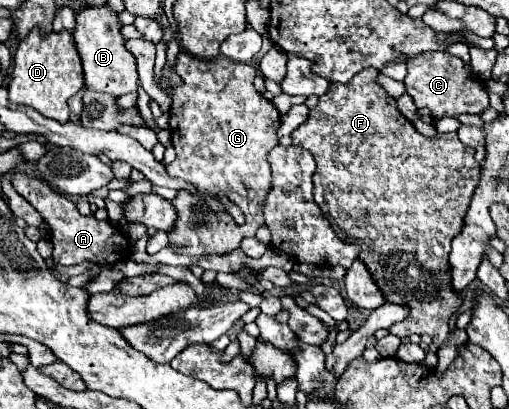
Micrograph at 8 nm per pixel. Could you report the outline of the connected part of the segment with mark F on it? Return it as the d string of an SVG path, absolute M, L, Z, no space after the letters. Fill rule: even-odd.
M369 67L345 85L331 83L329 91L319 97L317 107L309 111L309 119L315 121L309 123L307 119L293 131L293 145L309 149L317 161L313 175L315 203L329 219L337 237L359 245L359 259L369 269L385 300L409 309L409 315L401 323L391 325L389 332L401 339L411 333L429 335L433 343L441 347L449 337L449 319L463 303L463 297L451 285L451 239L461 231L465 211L479 183L481 167L475 161L475 149L463 145L457 133L445 133L433 139L417 133L399 113L395 99L375 83L377 75L377 69Z

